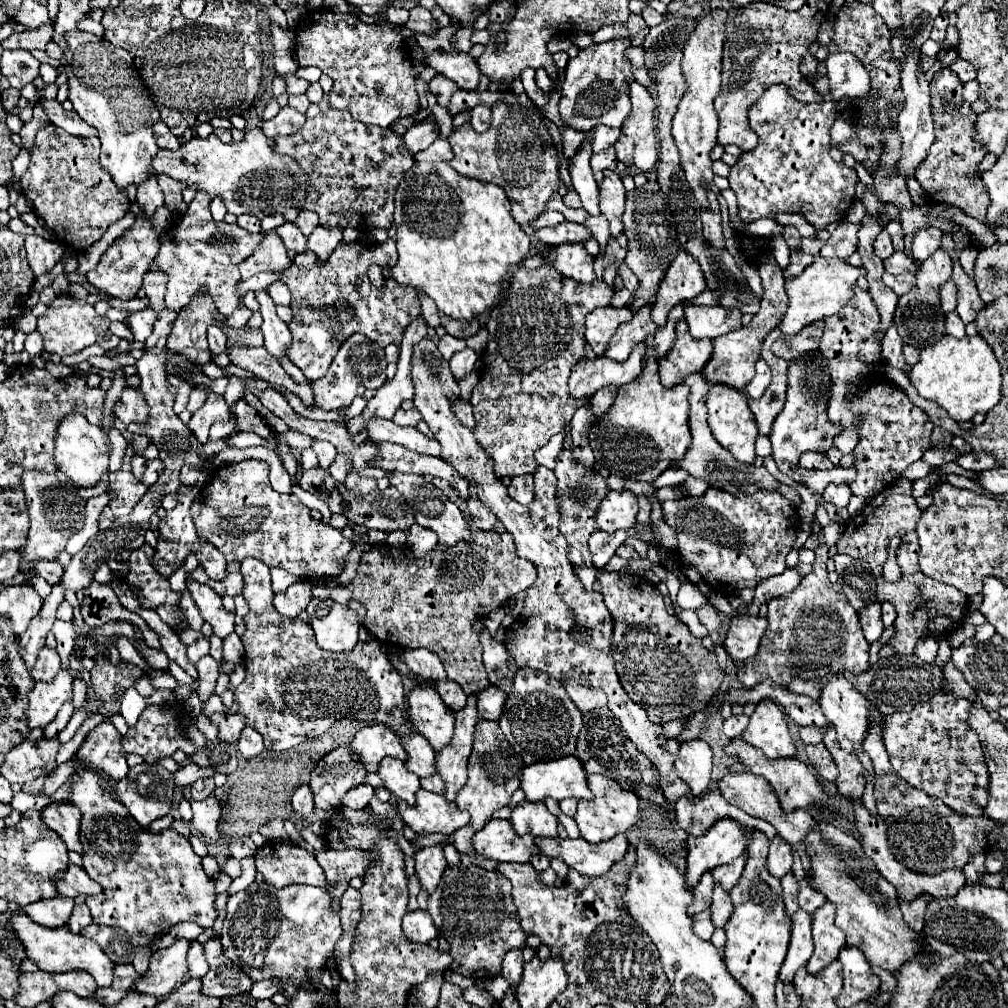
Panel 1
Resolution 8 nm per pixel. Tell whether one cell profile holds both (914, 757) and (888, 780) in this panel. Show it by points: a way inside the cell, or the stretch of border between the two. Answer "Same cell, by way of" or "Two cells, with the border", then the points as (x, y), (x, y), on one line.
Two cells, with the border (882, 733), (890, 763), (895, 772), (898, 772), (898, 775), (908, 782), (908, 785), (921, 789), (930, 797), (944, 801), (958, 815), (969, 816)

